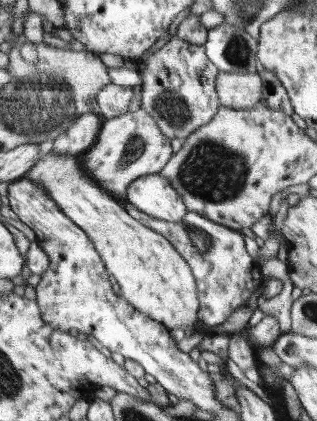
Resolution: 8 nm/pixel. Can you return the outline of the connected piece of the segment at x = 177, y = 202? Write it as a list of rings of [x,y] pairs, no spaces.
[[[162,174],[134,180],[129,185],[128,200],[141,212],[174,223],[181,222],[189,212],[185,201],[172,182]]]

